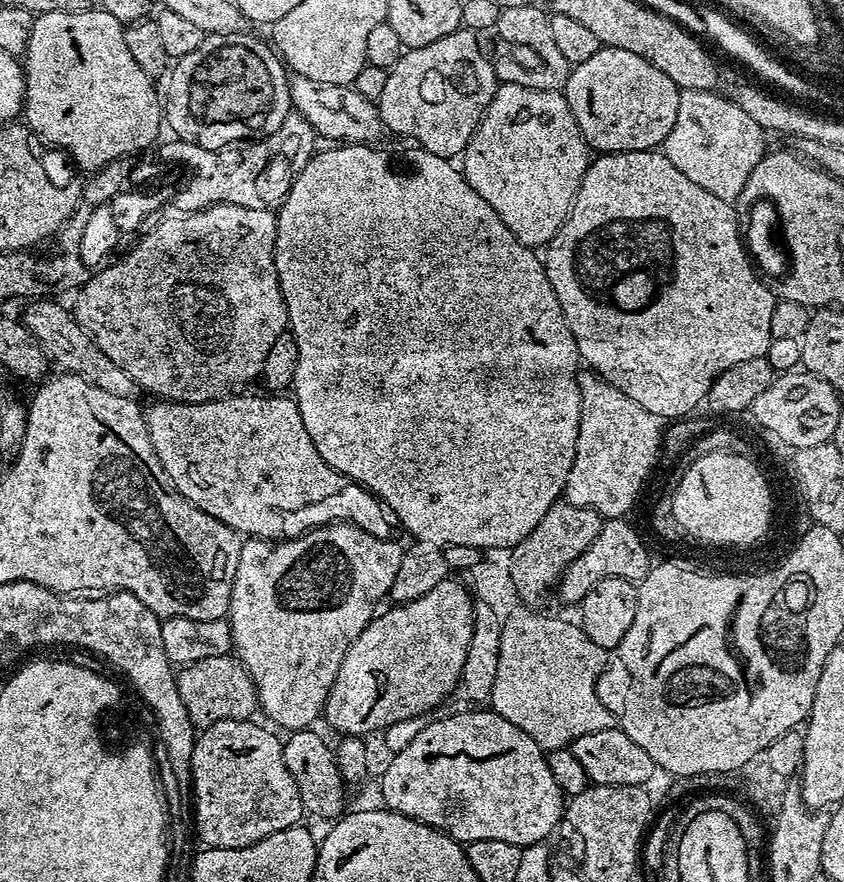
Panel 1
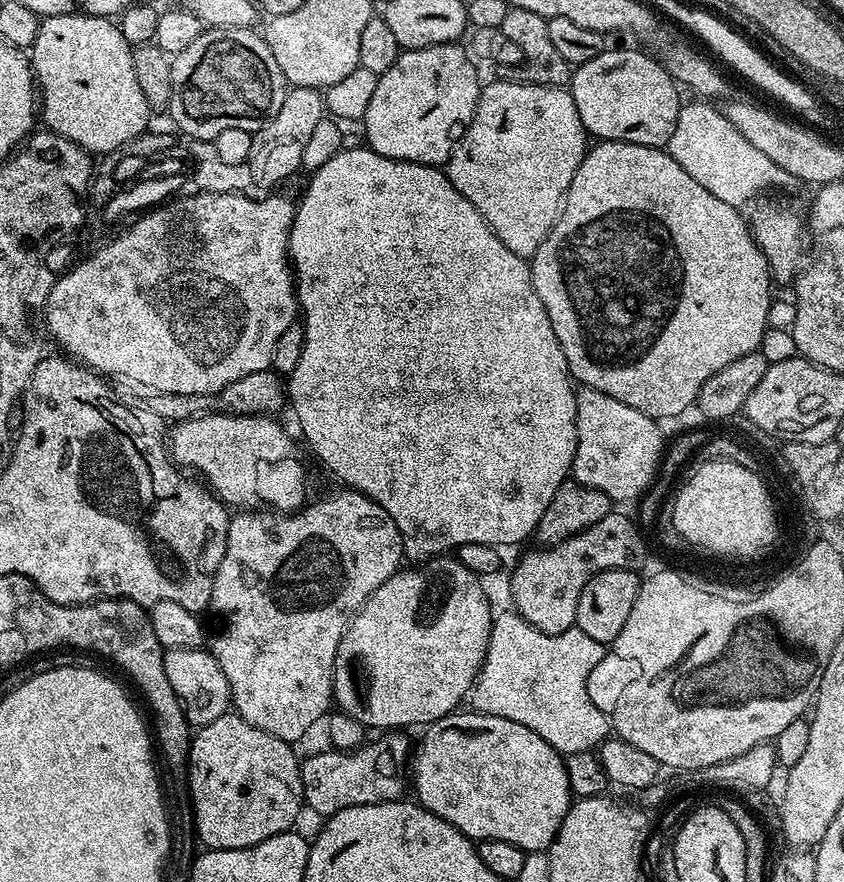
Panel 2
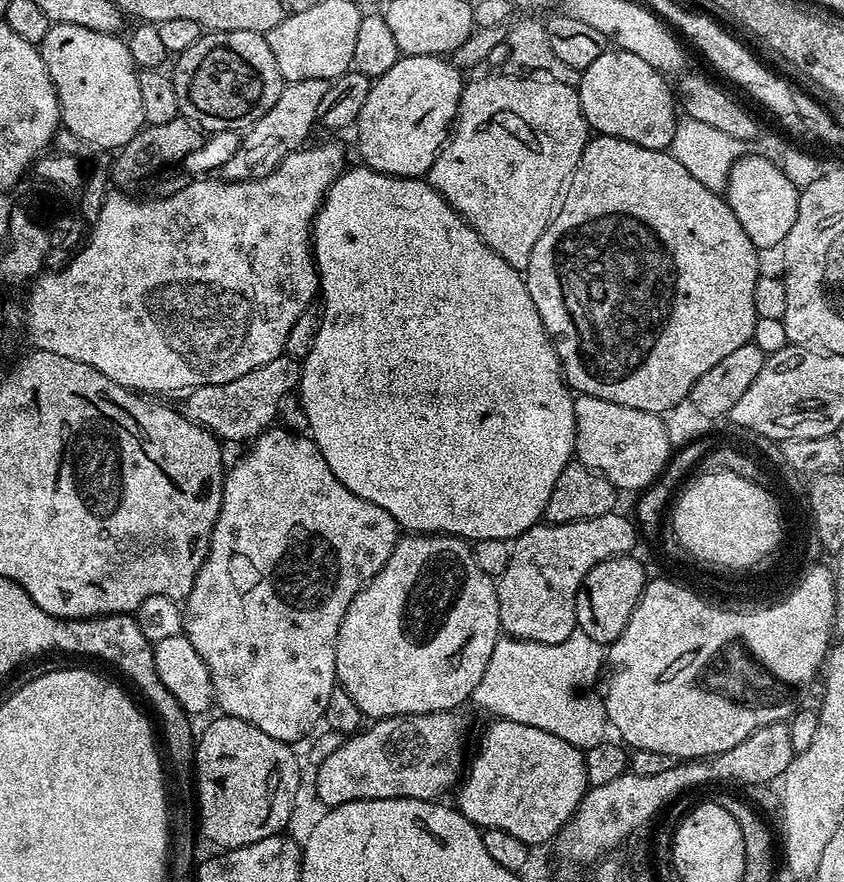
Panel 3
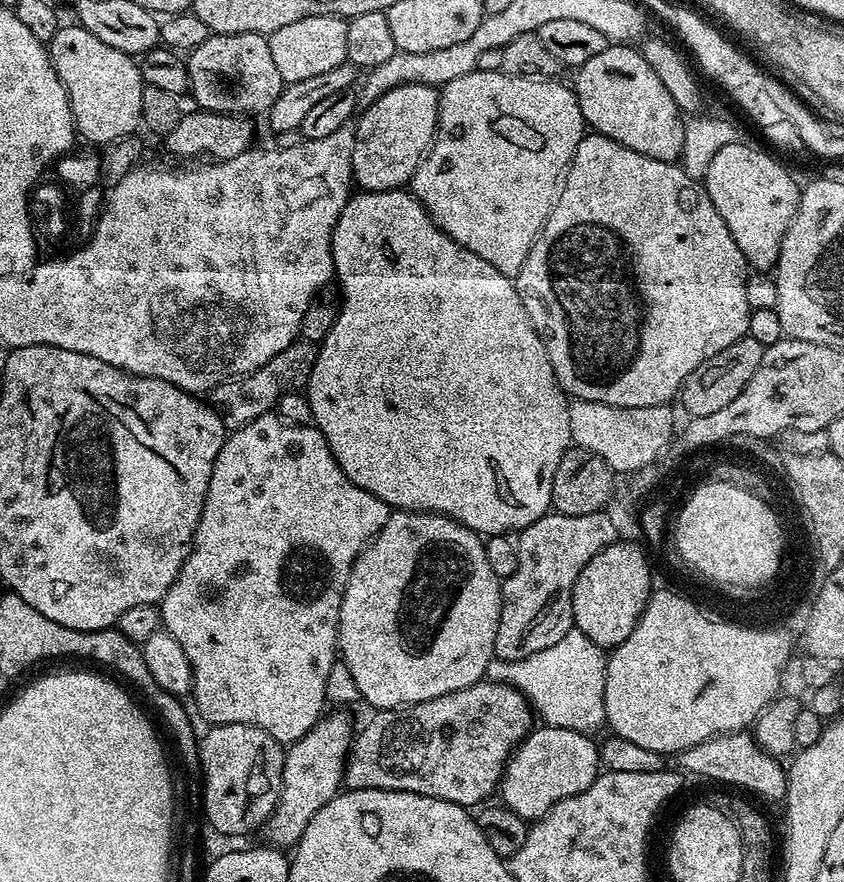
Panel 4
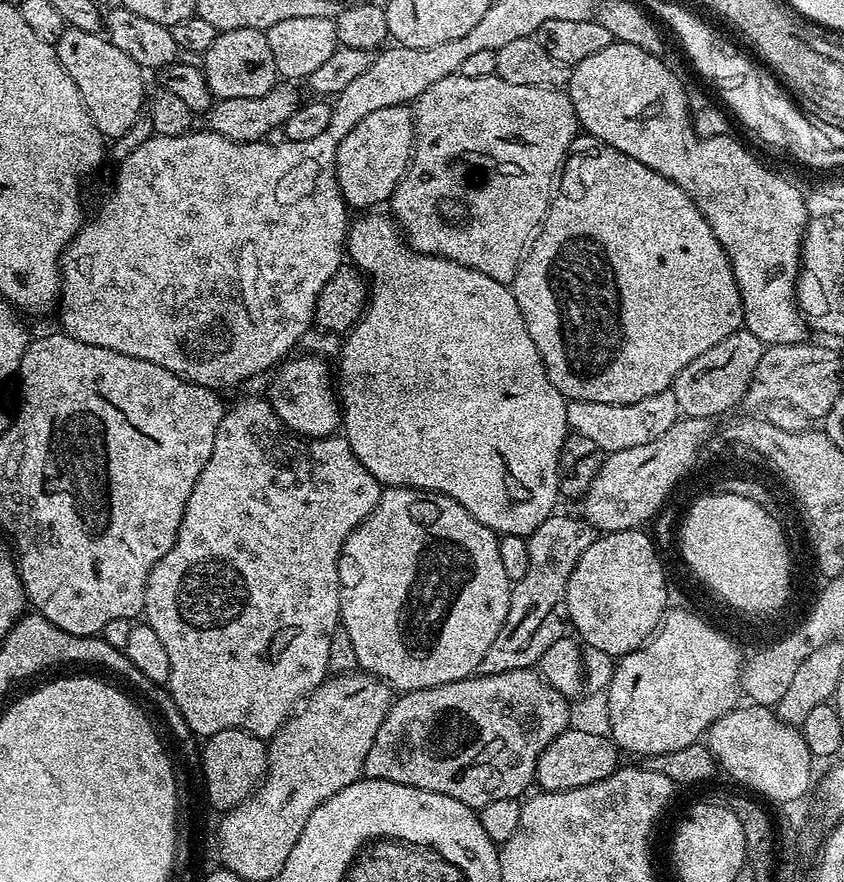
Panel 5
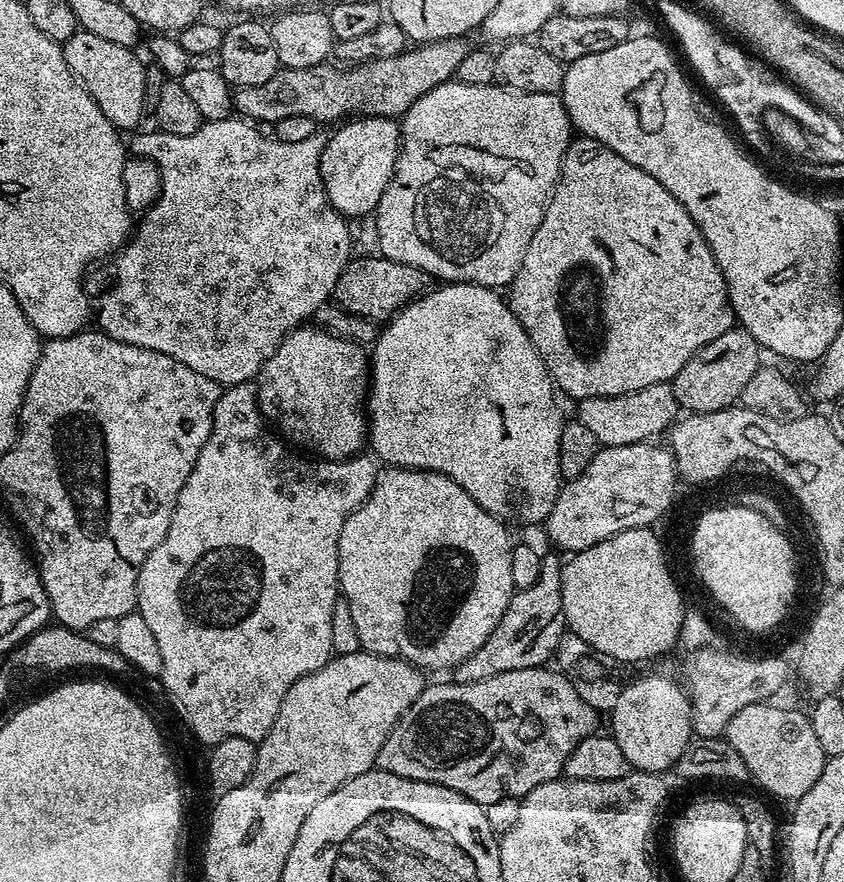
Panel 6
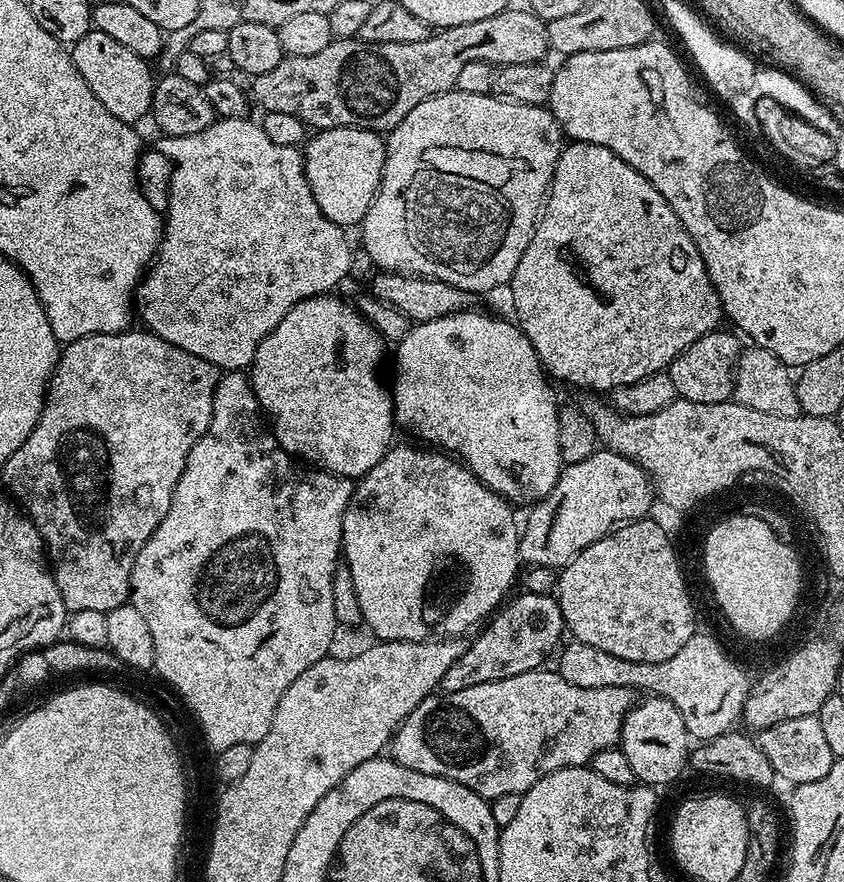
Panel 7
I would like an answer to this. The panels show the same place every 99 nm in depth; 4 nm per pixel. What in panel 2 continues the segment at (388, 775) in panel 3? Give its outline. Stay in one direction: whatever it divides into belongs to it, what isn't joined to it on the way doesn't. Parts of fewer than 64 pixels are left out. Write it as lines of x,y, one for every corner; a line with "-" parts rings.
392,730
381,740
365,742
352,751
327,750
303,757
300,766
304,803
325,818
338,814
350,806
381,804
398,800
406,792
406,765
410,760
407,735

